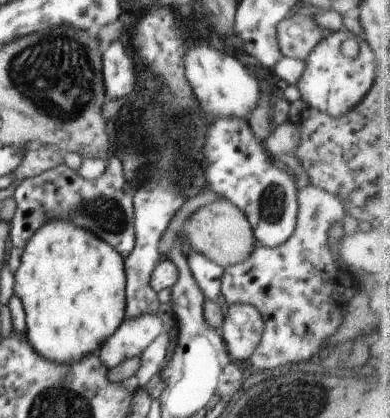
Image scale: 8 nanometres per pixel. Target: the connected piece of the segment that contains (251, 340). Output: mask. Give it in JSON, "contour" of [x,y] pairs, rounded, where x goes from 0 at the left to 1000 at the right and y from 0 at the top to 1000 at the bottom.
{"contour":[[[592,725],[579,749],[564,794],[569,813],[590,856],[633,876],[636,859],[679,804],[669,751],[636,725]]]}

